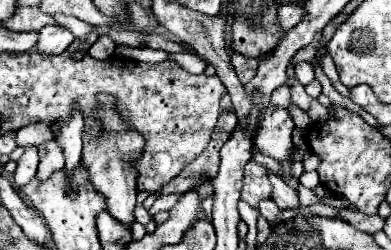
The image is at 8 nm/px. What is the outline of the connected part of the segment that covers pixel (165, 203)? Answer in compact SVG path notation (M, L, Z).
M164 194L164 196L158 196L156 202L152 204L152 208L148 210L150 216L156 216L156 214L162 212L162 210L170 210L170 208L174 206L176 198L180 198L180 194Z

